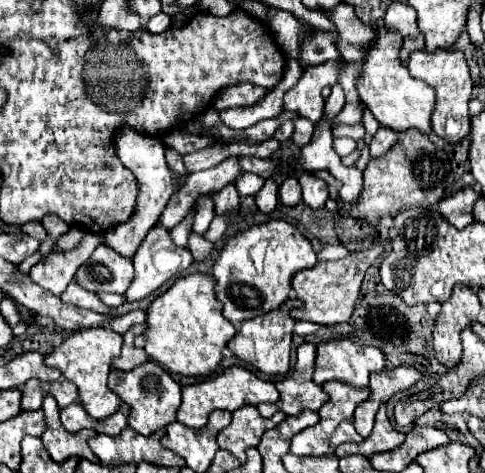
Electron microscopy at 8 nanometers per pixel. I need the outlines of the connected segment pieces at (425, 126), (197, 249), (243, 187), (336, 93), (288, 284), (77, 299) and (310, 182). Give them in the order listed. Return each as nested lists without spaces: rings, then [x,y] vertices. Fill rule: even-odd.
[[[376,30],[376,32],[378,32],[378,38],[374,46],[368,50],[368,56],[364,58],[364,72],[360,74],[360,80],[358,80],[358,92],[364,106],[374,114],[380,126],[392,128],[396,132],[416,128],[422,134],[430,136],[432,134],[430,116],[436,106],[436,94],[428,84],[412,78],[408,68],[402,66],[400,34],[394,30]]]
[[[192,232],[192,234],[190,234],[190,240],[188,240],[188,250],[192,252],[192,256],[194,256],[196,262],[204,262],[204,260],[212,254],[214,244],[212,244],[210,240],[202,238],[202,236],[196,236],[196,234]]]
[[[242,174],[234,184],[236,184],[236,190],[240,196],[256,196],[256,192],[262,188],[264,180],[256,174]]]
[[[336,84],[336,86],[332,88],[330,98],[326,100],[324,114],[326,114],[326,116],[336,116],[336,112],[338,112],[342,106],[344,106],[344,90],[342,90],[340,84]]]
[[[270,220],[266,224],[260,226],[252,226],[244,232],[240,232],[238,236],[230,238],[224,248],[220,250],[218,260],[214,262],[214,278],[216,278],[216,296],[218,300],[224,304],[222,314],[234,324],[238,326],[244,320],[262,316],[270,310],[280,308],[292,290],[292,278],[296,272],[312,268],[318,262],[318,256],[310,244],[310,240],[300,234],[300,230],[284,220]],[[260,240],[268,242],[268,258],[266,264],[262,266],[262,272],[258,272],[258,268],[254,266],[252,258],[250,258],[250,248],[254,244],[258,244]]]
[[[68,284],[68,288],[64,290],[64,294],[60,296],[64,302],[72,302],[80,308],[88,308],[100,314],[110,314],[110,306],[106,306],[94,292],[88,292],[84,288],[80,288],[78,284]]]
[[[312,172],[302,174],[298,180],[300,180],[300,186],[302,186],[302,200],[308,206],[322,208],[324,202],[328,200],[328,186],[326,186],[326,182],[316,178]]]

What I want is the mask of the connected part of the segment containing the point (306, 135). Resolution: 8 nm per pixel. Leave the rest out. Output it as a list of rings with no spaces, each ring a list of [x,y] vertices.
[[[306,118],[294,120],[294,136],[292,136],[292,140],[294,140],[298,146],[308,144],[310,138],[312,138],[312,132],[314,132],[314,124],[312,124],[310,120],[306,120]]]

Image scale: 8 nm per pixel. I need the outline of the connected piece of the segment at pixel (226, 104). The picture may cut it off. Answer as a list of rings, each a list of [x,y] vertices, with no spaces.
[[[236,84],[236,86],[228,86],[224,88],[224,92],[220,92],[220,96],[216,98],[216,108],[230,108],[230,106],[252,106],[256,104],[262,96],[266,96],[264,88],[252,86],[252,84]]]

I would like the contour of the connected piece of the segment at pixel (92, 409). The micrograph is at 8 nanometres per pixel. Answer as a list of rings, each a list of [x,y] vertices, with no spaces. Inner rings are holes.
[[[100,326],[100,328],[88,328],[88,330],[70,334],[58,348],[54,348],[46,356],[46,364],[50,368],[58,368],[66,380],[78,386],[80,404],[96,420],[104,420],[120,410],[120,404],[122,404],[120,396],[116,396],[108,388],[108,374],[112,370],[112,360],[120,356],[120,348],[122,348],[122,336],[110,328]]]

